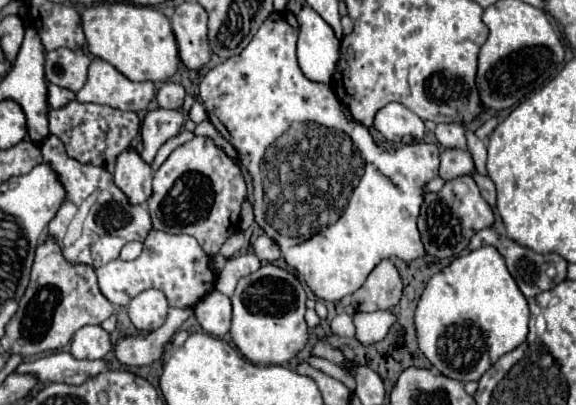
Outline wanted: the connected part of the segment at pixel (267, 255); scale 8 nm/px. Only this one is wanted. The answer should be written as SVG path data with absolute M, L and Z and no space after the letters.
M268 235L256 237L256 241L252 243L252 249L254 249L254 255L262 263L274 263L276 259L280 259L280 249L278 249L278 245Z

